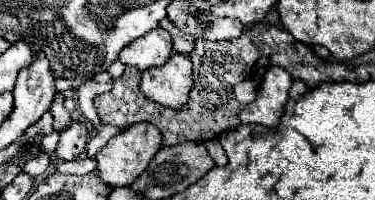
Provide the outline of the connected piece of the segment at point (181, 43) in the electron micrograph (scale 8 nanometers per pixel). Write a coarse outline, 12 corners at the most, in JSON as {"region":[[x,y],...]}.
{"region":[[168,19],[162,27],[174,39],[174,51],[188,55],[194,49],[194,37],[182,35],[170,25]]}

